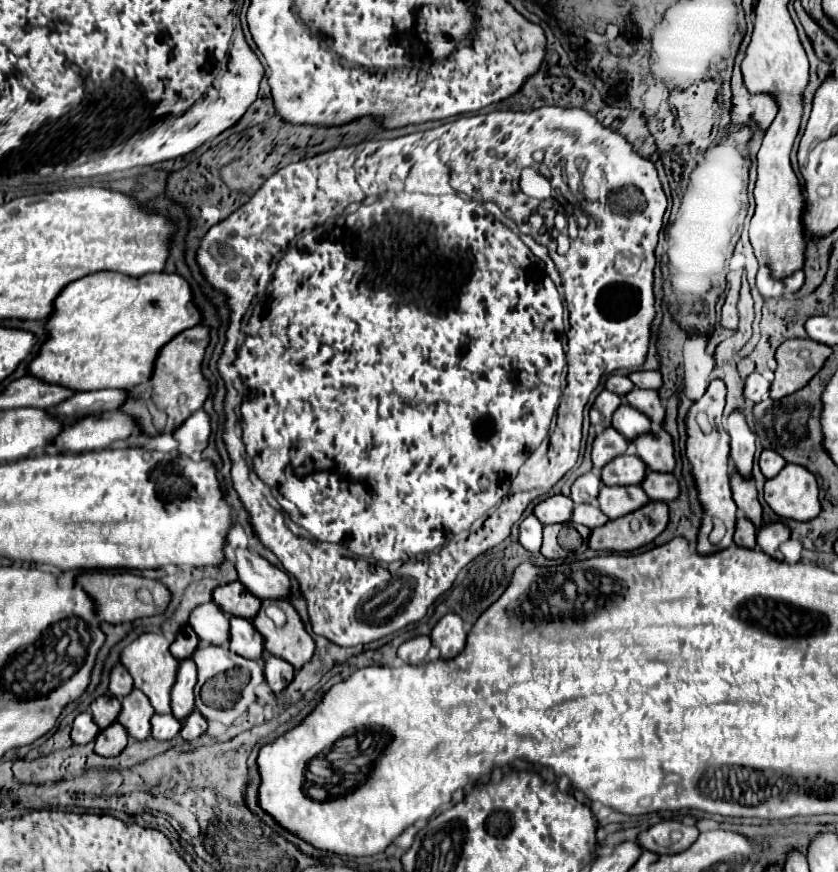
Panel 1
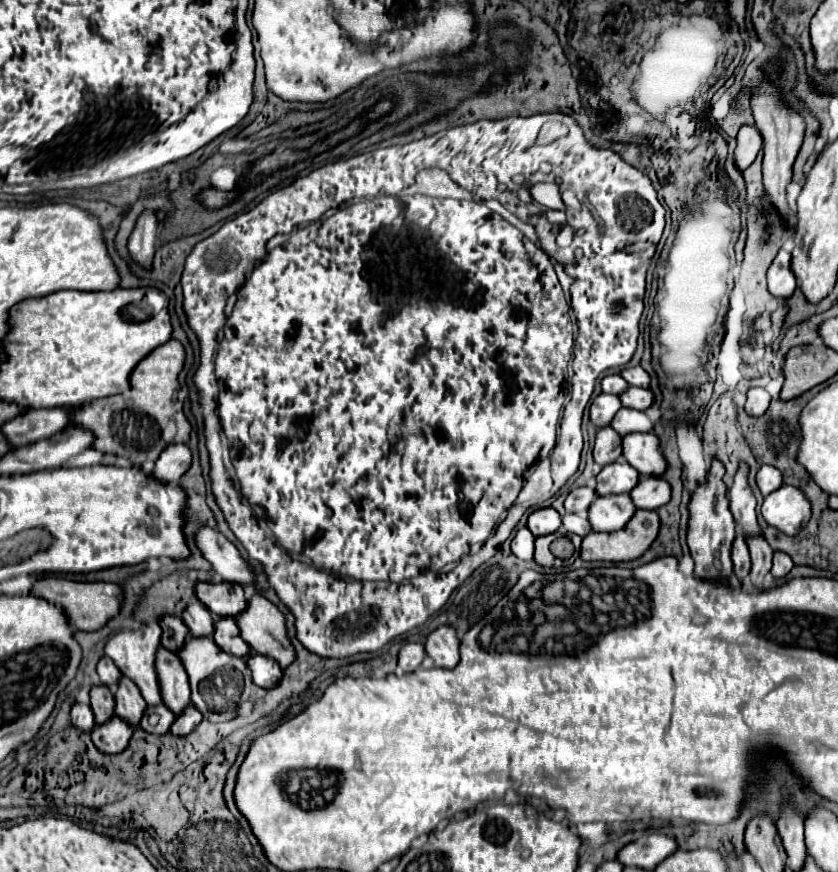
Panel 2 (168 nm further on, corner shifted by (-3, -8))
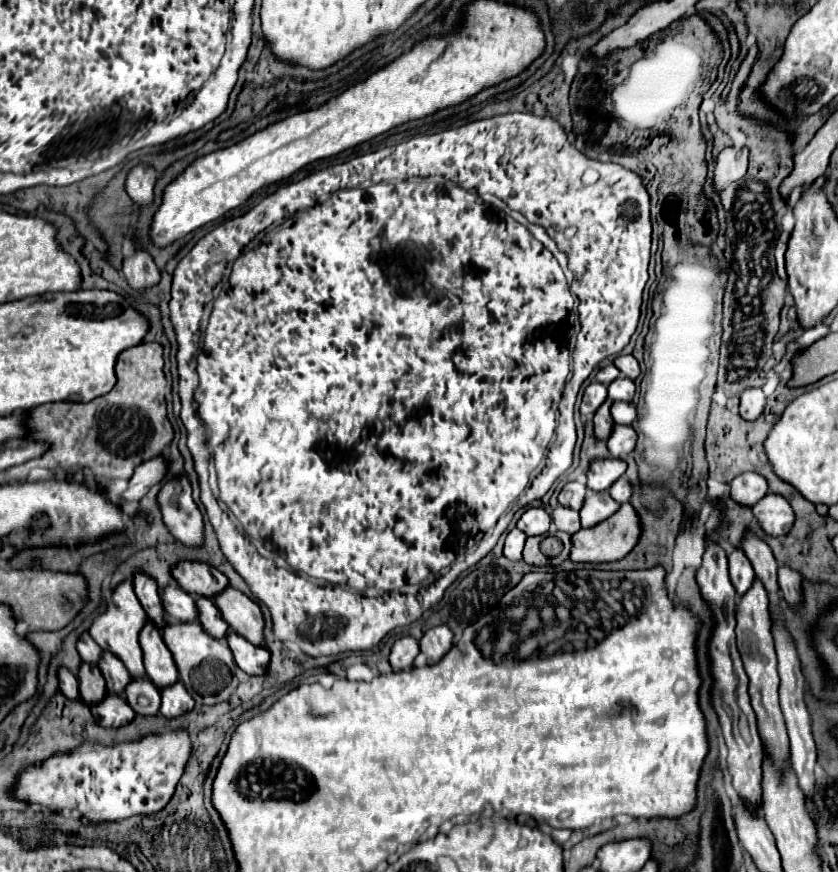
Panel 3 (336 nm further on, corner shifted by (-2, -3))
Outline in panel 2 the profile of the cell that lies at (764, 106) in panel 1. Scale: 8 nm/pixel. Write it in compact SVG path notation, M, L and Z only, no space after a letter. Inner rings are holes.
M744 125L736 137L736 149L734 149L734 165L740 173L744 173L752 165L760 147L762 137L758 135L758 131L750 125Z

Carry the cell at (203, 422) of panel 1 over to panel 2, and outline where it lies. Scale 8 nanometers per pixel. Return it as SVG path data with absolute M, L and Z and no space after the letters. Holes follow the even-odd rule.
M170 445L156 459L156 465L150 471L150 475L162 485L174 485L188 471L190 463L192 455L186 445Z

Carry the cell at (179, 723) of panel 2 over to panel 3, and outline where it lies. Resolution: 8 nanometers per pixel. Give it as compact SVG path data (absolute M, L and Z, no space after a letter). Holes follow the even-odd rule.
M177 682L177 684L161 690L161 714L163 716L177 718L177 716L193 710L193 706L195 706L195 702L189 696L189 692L185 690L183 682Z

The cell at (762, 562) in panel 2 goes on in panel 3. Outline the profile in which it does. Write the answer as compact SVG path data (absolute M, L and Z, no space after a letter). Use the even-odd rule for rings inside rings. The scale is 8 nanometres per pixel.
M755 578L753 586L739 598L737 604L737 648L745 666L745 672L749 676L749 696L751 696L751 706L757 714L757 728L759 736L765 744L767 758L779 768L781 772L789 764L789 736L785 728L785 718L781 714L779 706L779 674L777 674L777 656L773 648L773 636L771 636L771 622L769 622L769 612L767 612L769 596L759 578Z

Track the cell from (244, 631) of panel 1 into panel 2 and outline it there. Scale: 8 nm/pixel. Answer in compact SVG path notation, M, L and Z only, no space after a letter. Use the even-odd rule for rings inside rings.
M220 617L214 621L214 641L222 651L230 651L232 655L242 655L246 657L250 653L250 647L242 637L238 635L238 627L232 617Z

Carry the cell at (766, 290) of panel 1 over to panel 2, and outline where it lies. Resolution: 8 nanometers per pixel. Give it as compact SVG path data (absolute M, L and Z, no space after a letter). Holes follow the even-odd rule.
M780 249L768 271L768 289L772 295L788 297L796 289L796 279L790 271L790 253Z

